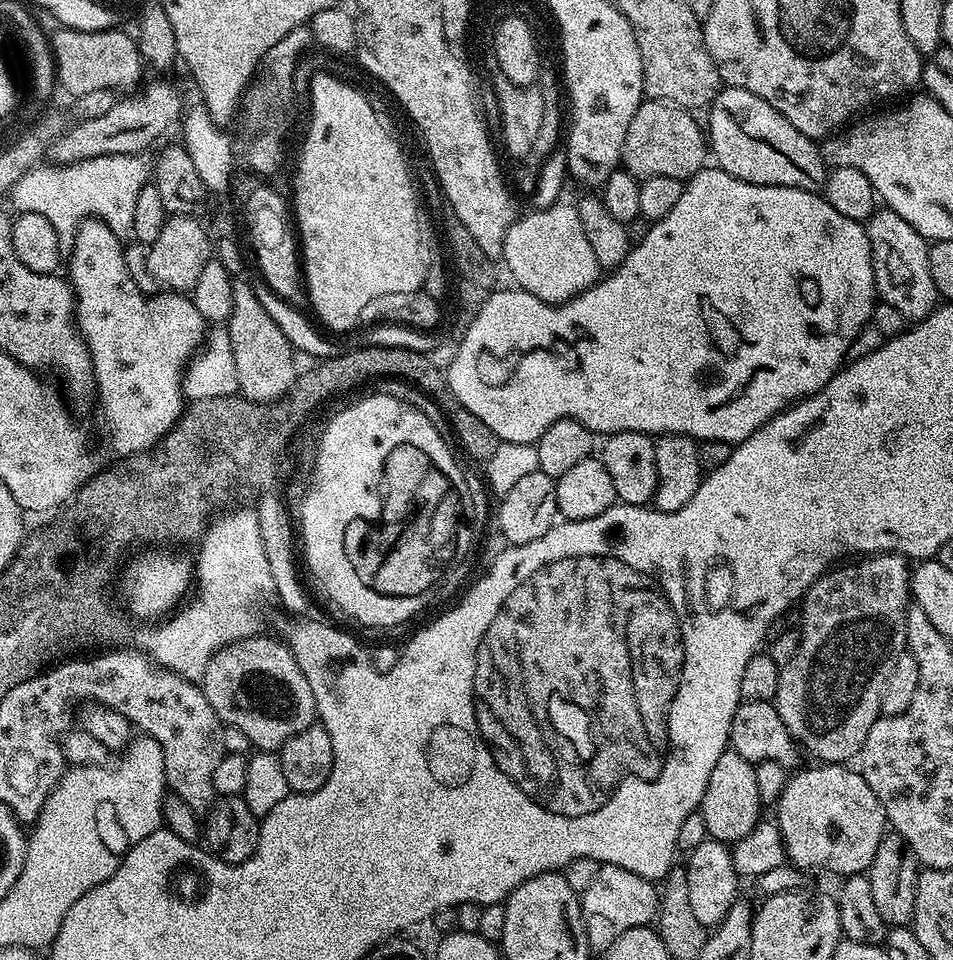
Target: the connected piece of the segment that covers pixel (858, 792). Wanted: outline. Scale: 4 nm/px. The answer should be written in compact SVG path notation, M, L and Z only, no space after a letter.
M823 762L815 766L817 768L801 767L795 774L789 775L786 790L782 790L780 803L774 808L774 822L784 839L785 857L791 863L793 860L800 868L825 868L839 878L867 873L870 862L874 862L874 854L878 851L878 842L882 842L886 834L882 802L878 794L870 790L864 775L855 767Z

